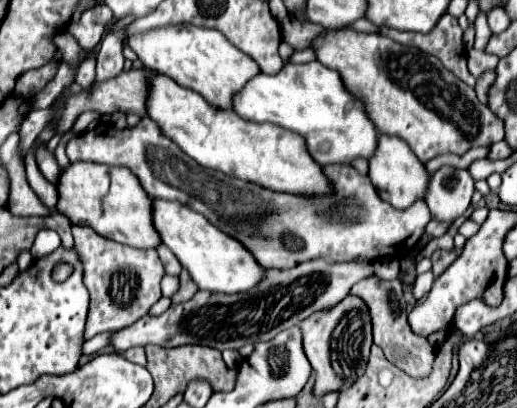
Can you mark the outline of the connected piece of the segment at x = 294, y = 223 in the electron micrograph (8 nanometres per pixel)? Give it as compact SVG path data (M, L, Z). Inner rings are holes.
M141 119L133 129L115 129L113 125L107 125L107 121L101 121L93 131L71 137L65 151L71 163L93 161L131 169L151 197L185 203L203 213L215 227L239 239L267 269L295 267L299 263L299 247L301 263L317 257L333 263L347 263L355 257L367 257L371 261L391 257L407 237L415 235L415 239L419 239L423 227L431 221L425 201L417 201L409 209L399 211L385 203L373 189L373 183L365 175L357 175L351 165L323 167L325 175L329 175L335 185L335 195L329 199L267 193L253 183L243 183L193 163L193 159L189 159L189 155L185 155L169 137L161 135L161 129L153 119ZM231 189L243 191L243 203L227 203Z

